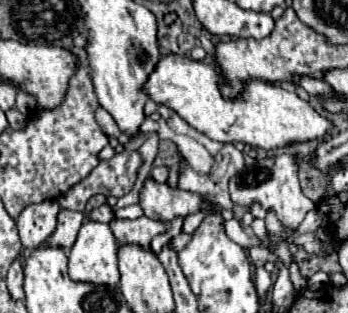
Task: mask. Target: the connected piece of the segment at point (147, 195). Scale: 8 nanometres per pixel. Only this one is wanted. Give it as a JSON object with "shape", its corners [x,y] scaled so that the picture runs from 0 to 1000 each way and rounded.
{"shape":[[[434,572],[417,578],[405,604],[405,642],[399,642],[411,681],[428,700],[491,712],[503,693],[537,693],[578,668],[601,681],[629,681],[635,661],[624,649],[601,649],[578,623],[555,623],[549,610],[497,604],[486,591],[440,585]]]}

